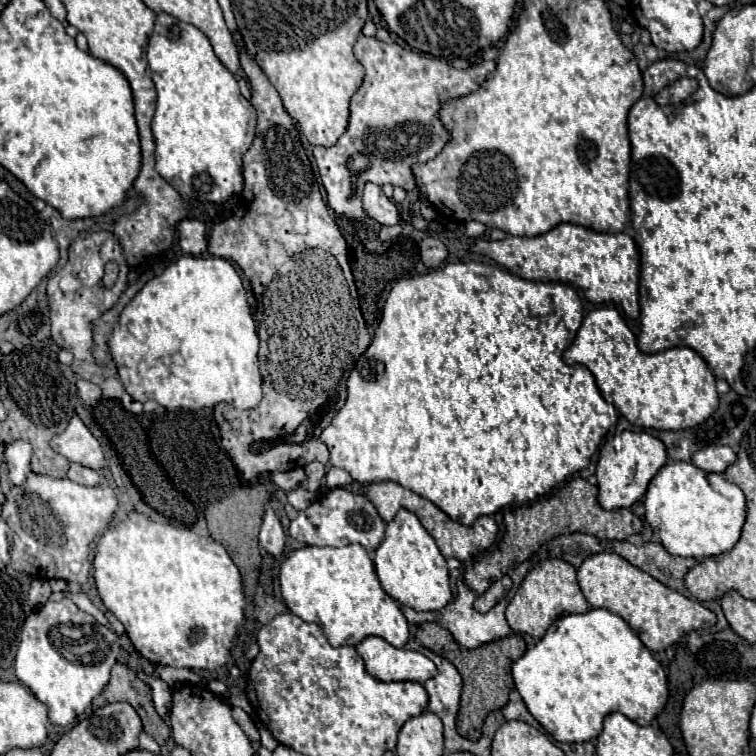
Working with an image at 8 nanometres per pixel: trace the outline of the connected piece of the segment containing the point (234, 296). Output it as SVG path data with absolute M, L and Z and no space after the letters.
M182 256L168 266L162 276L146 282L114 326L110 352L126 392L138 402L156 398L156 402L166 410L200 410L226 402L238 410L250 410L262 400L256 326L242 280L234 266L224 258Z

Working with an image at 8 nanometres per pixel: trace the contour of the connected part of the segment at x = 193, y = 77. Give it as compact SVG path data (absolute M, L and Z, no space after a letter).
M170 14L158 16L156 28L148 42L146 58L158 90L152 132L156 138L156 170L160 176L168 180L182 196L200 202L224 202L232 194L240 194L244 188L242 156L254 140L256 110L250 100L240 94L234 74L218 60L204 32Z

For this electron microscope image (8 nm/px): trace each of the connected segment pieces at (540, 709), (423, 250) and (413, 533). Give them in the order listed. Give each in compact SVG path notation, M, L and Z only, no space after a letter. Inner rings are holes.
M604 608L558 618L536 646L514 662L512 678L530 714L558 742L588 742L596 738L602 732L604 716L612 712L622 712L636 724L648 726L668 700L668 678L660 662L654 660L626 620Z
M424 238L420 242L420 258L428 268L438 268L448 258L448 250L438 238Z
M400 510L386 526L386 538L374 554L374 564L382 588L402 606L410 606L418 612L430 612L442 610L452 600L446 558L440 554L434 538L426 532L416 514L408 510Z

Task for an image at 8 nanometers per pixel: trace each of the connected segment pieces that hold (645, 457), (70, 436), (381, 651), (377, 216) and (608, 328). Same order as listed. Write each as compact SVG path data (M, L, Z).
M645 430L628 431L628 440L622 440L622 446L616 448L614 440L606 442L600 448L600 458L596 464L596 478L598 478L598 502L606 510L618 510L618 508L630 508L634 502L638 502L650 484L650 480L656 476L656 472L668 462L664 444L654 438Z
M76 414L70 418L66 430L52 438L50 446L68 462L76 462L92 470L102 470L106 466L100 442Z
M368 636L356 646L368 674L382 682L426 682L438 674L434 662L420 652L394 648L380 636Z
M366 182L364 184L364 194L362 194L362 206L364 210L380 224L384 226L390 226L390 224L396 224L398 218L402 214L398 214L398 208L396 204L386 198L386 194L382 192L380 186L372 184L372 182Z
M604 306L592 310L584 320L580 330L576 332L574 342L564 352L566 364L584 364L596 378L596 384L606 402L610 402L620 410L620 414L634 426L656 428L656 430L684 430L706 422L714 410L718 408L718 392L716 380L710 372L708 364L694 352L692 348L670 348L658 354L644 354L636 346L636 338L632 330L626 326L624 318L614 306Z

